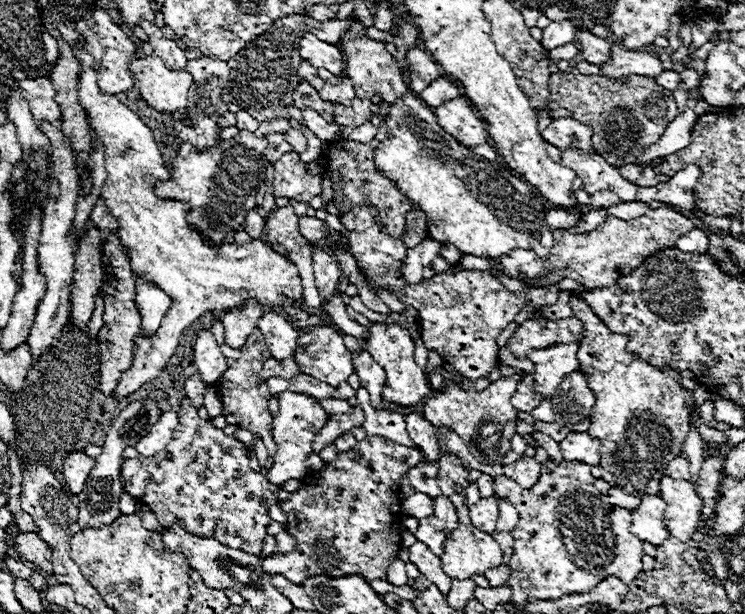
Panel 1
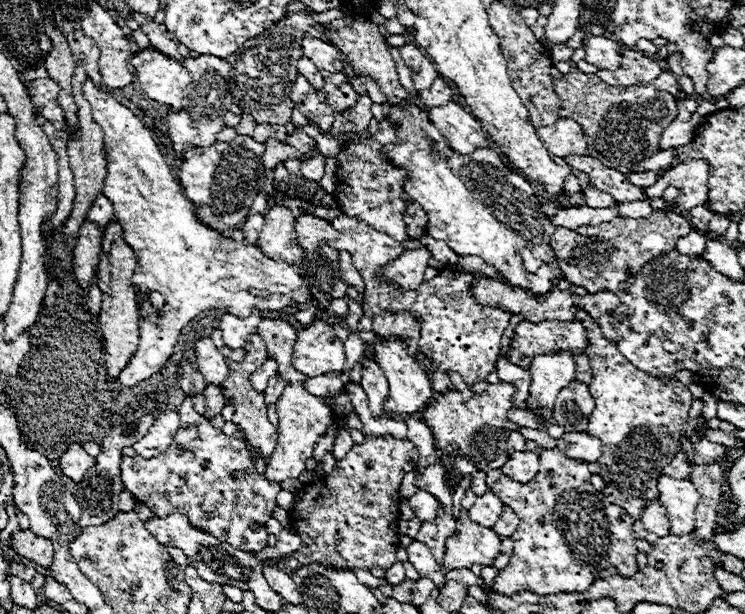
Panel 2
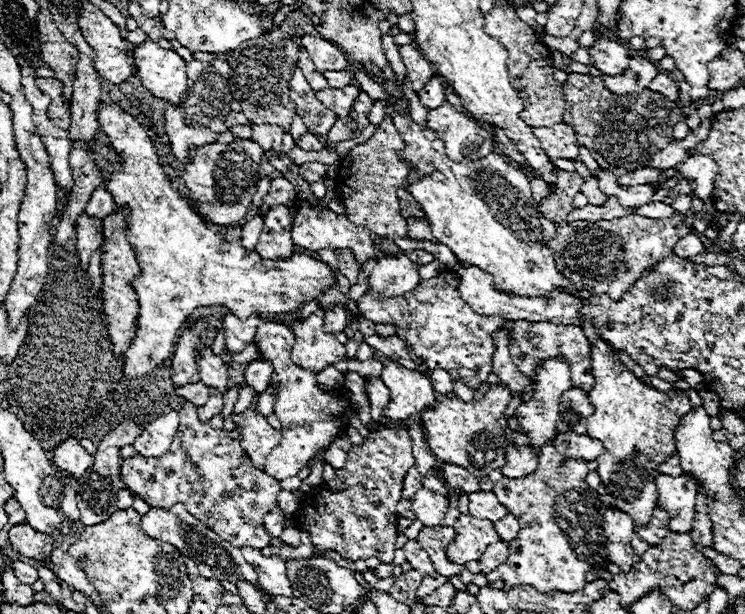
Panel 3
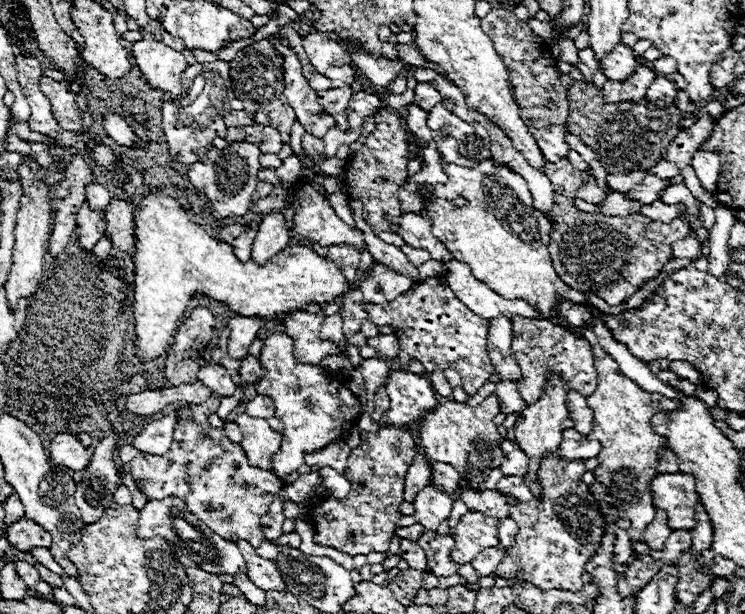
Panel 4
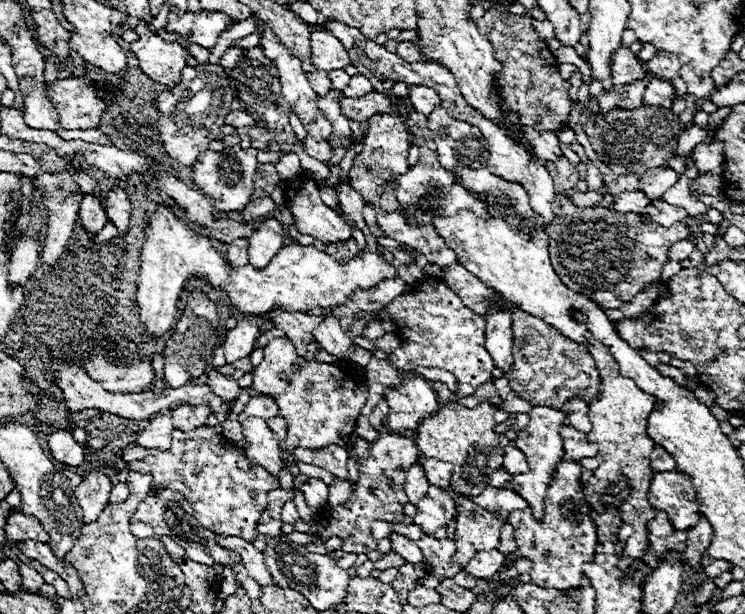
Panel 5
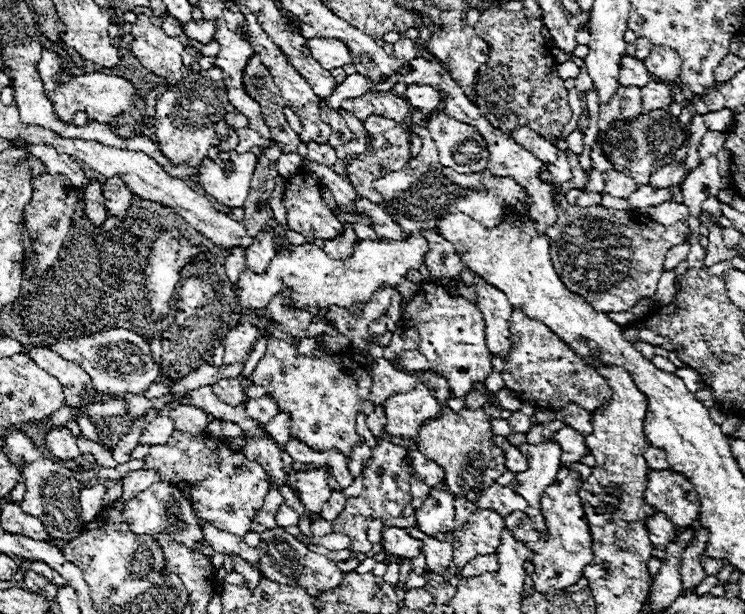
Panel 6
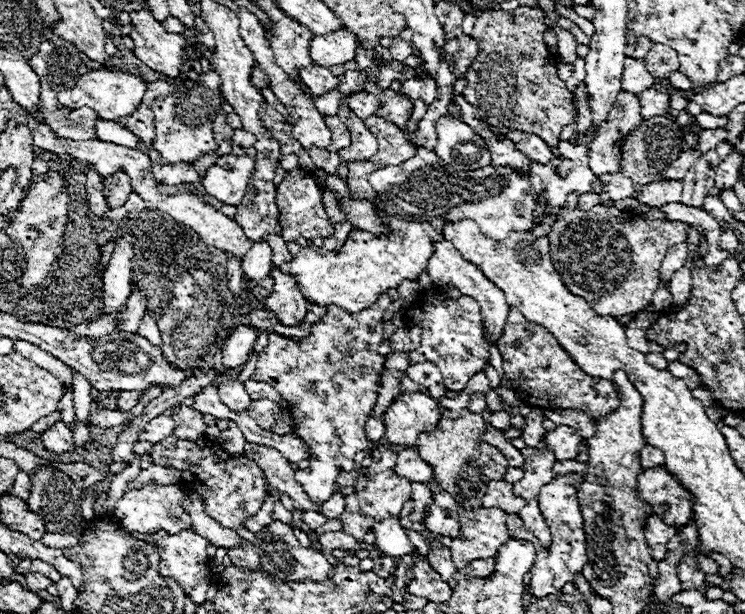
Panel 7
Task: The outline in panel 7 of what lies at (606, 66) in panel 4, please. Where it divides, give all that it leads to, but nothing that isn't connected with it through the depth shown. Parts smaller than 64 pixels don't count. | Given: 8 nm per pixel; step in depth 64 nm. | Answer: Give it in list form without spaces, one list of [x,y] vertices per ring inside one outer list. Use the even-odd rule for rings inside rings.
[[[628,58],[626,68],[624,68],[624,76],[622,76],[622,90],[640,94],[644,88],[648,88],[652,84],[656,84],[656,78],[646,70],[644,60]]]

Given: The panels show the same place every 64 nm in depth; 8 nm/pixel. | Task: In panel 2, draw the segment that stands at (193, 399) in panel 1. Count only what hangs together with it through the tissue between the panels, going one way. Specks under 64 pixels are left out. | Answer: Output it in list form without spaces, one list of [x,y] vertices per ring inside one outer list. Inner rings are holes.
[[[184,366],[182,368],[182,376],[178,380],[178,386],[188,394],[188,396],[194,396],[194,394],[202,394],[206,384],[204,384],[204,378],[200,376],[200,372],[196,372],[194,366]]]

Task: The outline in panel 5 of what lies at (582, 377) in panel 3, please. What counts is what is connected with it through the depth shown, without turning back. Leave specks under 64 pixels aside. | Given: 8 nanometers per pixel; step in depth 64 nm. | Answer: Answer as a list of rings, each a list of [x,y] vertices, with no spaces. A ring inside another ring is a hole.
[[[522,310],[512,312],[512,332],[514,332],[514,368],[508,374],[512,390],[526,402],[534,404],[548,404],[562,408],[564,400],[572,396],[584,398],[590,402],[600,388],[598,368],[584,344],[576,344],[556,328],[546,324],[544,320],[530,316]]]

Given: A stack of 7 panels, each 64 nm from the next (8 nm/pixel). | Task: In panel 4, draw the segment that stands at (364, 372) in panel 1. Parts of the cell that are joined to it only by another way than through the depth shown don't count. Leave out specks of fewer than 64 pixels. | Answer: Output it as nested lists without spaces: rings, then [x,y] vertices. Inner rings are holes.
[[[380,386],[380,388],[376,390],[376,394],[374,394],[374,412],[372,412],[372,420],[374,420],[374,422],[380,422],[382,416],[384,416],[384,412],[388,410],[388,406],[390,406],[390,400],[388,400],[386,388]]]

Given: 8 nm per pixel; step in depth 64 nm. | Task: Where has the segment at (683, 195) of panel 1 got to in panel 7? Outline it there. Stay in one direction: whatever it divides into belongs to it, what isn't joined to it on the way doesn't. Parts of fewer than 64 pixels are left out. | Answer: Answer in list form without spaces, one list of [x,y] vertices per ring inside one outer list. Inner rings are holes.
[[[718,128],[718,130],[702,130],[696,148],[698,148],[702,154],[708,152],[708,150],[714,150],[716,144],[720,144],[720,142],[726,140],[726,134],[728,134],[728,132],[726,132],[724,128]]]

